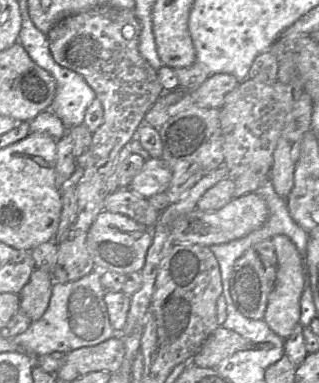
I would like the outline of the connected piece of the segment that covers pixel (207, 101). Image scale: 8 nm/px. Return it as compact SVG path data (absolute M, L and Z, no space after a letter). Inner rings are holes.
M216 73L210 75L197 88L190 90L193 103L201 108L219 109L225 96L231 92L240 82L231 74Z

